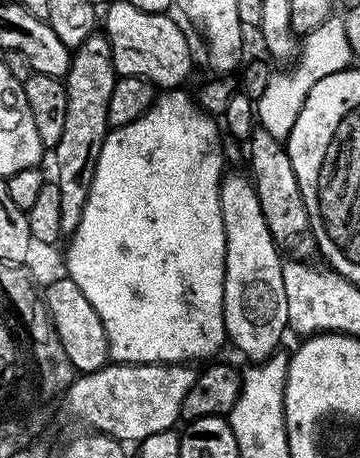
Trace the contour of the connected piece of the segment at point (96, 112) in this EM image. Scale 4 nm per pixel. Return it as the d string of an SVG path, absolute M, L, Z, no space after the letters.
M96 30L71 53L71 65L65 77L69 98L65 130L61 134L61 142L57 142L53 149L53 183L57 190L61 190L61 230L64 234L77 230L81 214L85 210L85 202L89 202L89 190L93 186L97 158L101 158L101 146L109 131L109 97L113 94L116 79L113 54L107 37L102 31Z

